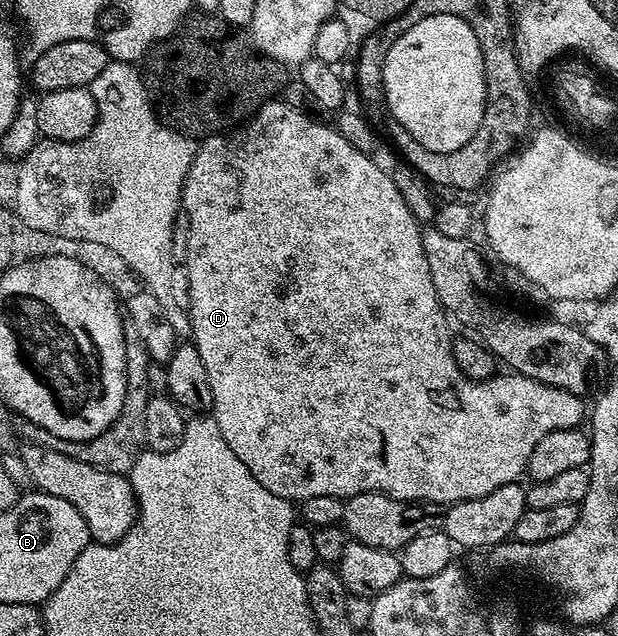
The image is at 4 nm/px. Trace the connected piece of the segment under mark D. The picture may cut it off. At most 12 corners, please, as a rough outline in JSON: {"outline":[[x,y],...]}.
{"outline":[[274,99],[181,192],[227,447],[448,507],[580,394],[455,363],[422,226]]}

